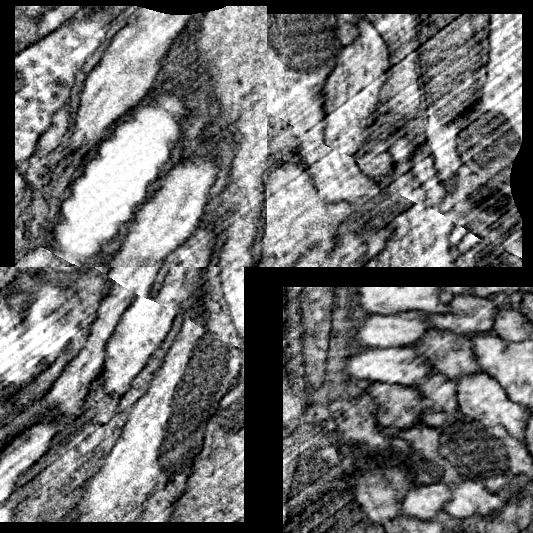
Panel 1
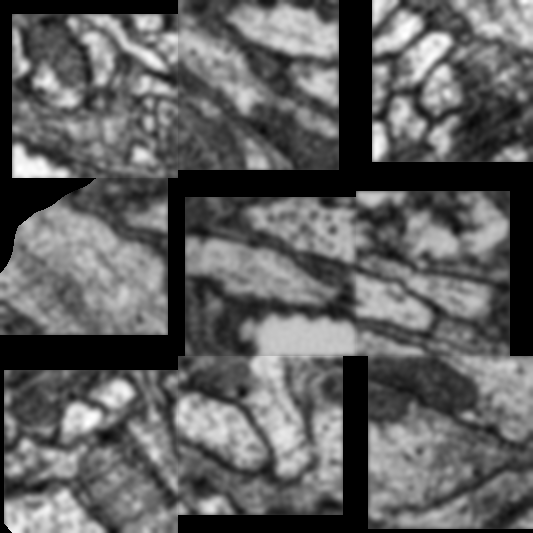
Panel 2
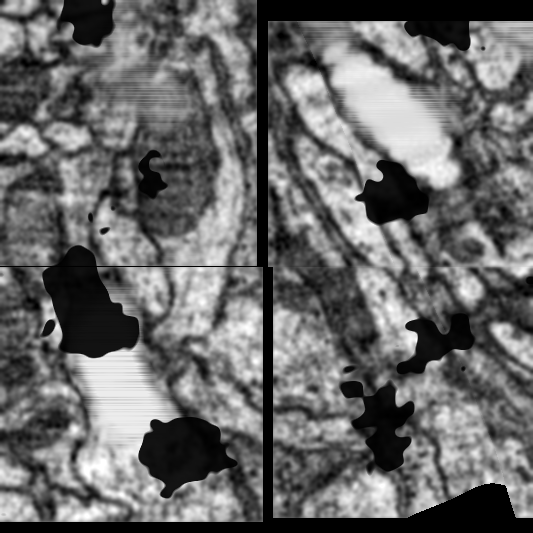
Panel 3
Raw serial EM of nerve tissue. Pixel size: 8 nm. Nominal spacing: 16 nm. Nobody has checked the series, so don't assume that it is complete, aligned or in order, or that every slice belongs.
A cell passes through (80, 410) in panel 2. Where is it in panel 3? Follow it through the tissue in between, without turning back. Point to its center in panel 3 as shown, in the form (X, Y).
(23, 142)

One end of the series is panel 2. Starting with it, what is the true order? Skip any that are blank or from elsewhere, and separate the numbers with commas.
2, 1, 3

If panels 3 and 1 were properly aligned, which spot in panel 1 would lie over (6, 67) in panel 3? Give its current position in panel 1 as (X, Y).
(481, 425)

